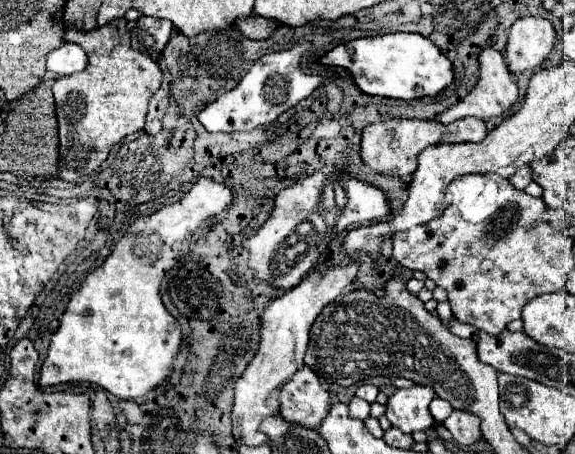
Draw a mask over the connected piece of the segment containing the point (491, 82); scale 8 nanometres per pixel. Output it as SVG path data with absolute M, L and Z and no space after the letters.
M483 49L479 53L479 63L481 63L481 75L479 75L479 83L475 85L475 89L463 99L459 101L457 105L453 105L451 109L443 111L439 115L439 121L443 125L449 125L457 119L463 119L463 117L477 117L481 121L495 121L495 119L501 119L505 113L511 111L511 107L517 103L517 97L519 97L519 91L517 91L517 85L513 81L513 75L503 59L503 55L495 49Z

